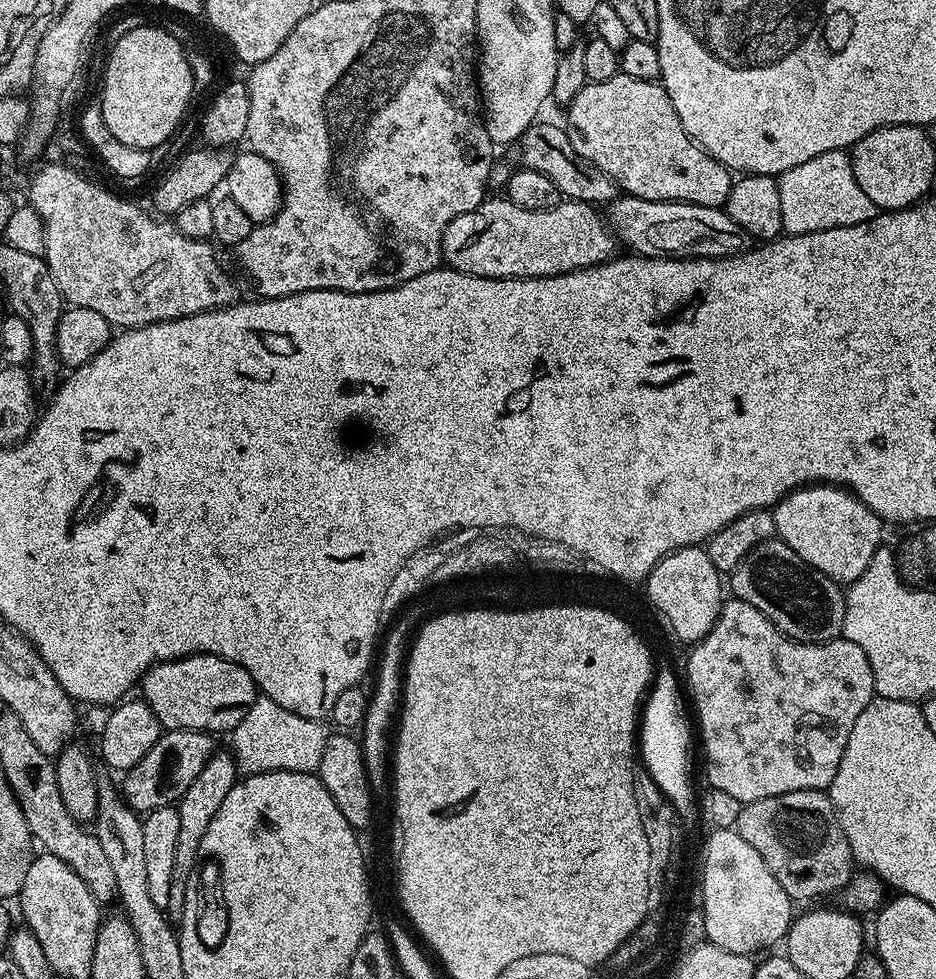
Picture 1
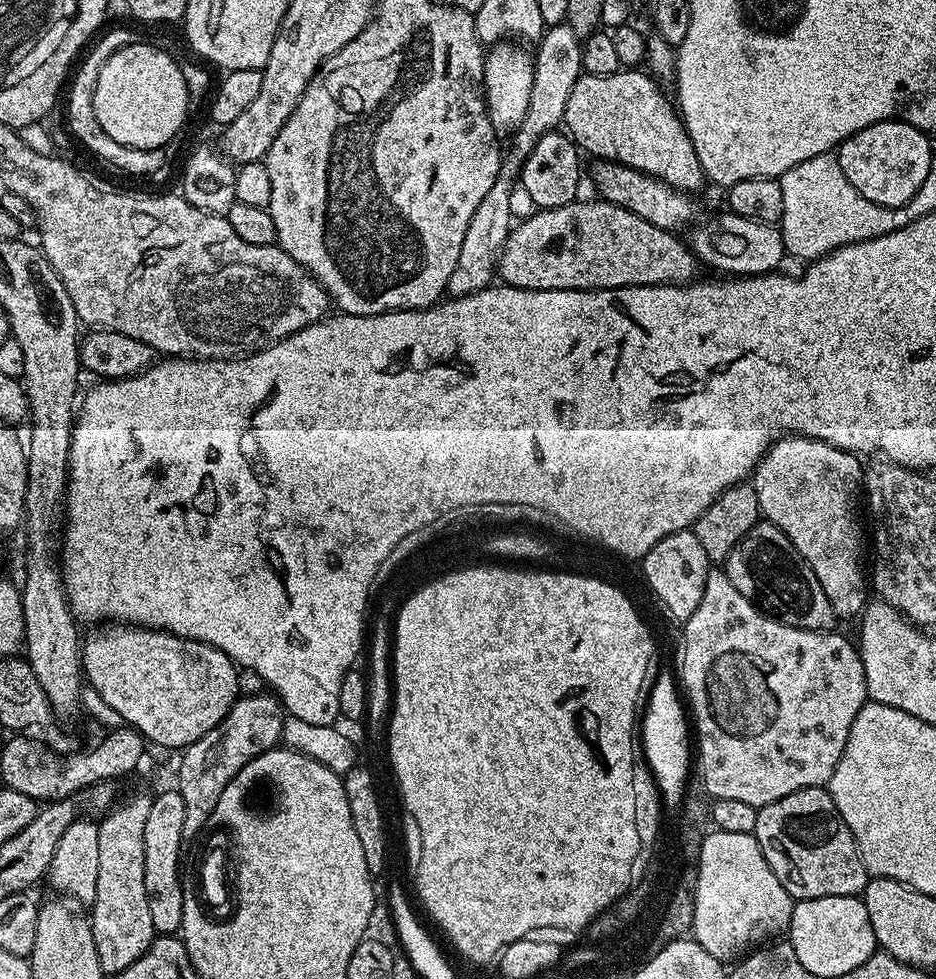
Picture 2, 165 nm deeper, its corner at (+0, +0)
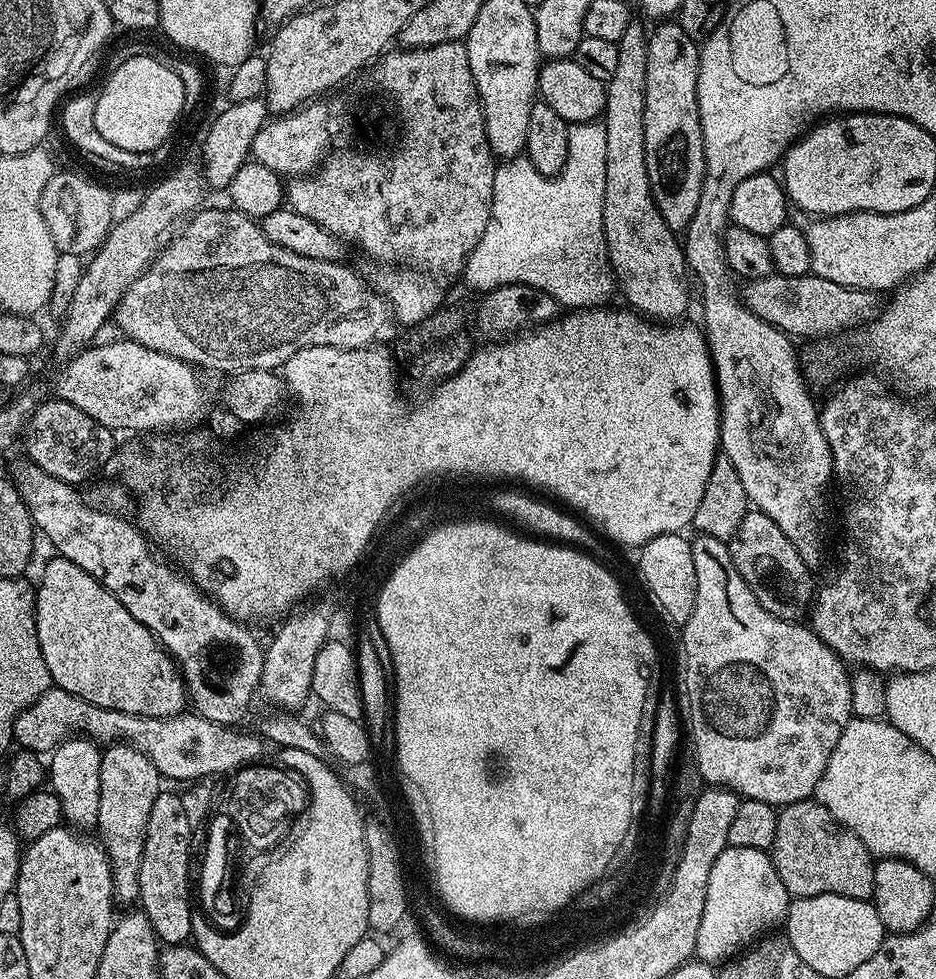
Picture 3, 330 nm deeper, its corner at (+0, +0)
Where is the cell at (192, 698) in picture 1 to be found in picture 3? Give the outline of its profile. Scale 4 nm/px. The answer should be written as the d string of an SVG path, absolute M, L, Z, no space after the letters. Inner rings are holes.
M53 555L52 561L40 572L36 590L36 633L42 659L55 687L66 690L94 706L118 710L139 716L179 716L189 703L188 689L175 660L150 634L142 622L130 615L130 610L110 594L82 566L74 566L64 556Z

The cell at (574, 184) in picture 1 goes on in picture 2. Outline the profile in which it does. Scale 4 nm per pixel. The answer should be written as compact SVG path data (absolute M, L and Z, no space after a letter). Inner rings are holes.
M600 160L593 164L596 165L592 168L592 180L600 191L597 192L599 199L609 200L612 204L622 206L638 214L638 218L646 218L646 222L654 222L654 226L667 232L676 232L683 220L697 219L696 204L692 201L695 199L689 193L679 192L677 188L671 188L654 176L647 176L636 168L618 164L614 160Z

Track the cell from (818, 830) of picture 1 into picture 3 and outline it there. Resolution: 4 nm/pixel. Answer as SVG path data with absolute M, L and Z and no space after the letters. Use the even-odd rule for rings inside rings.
M815 798L785 804L779 809L770 855L789 897L838 894L855 900L872 899L876 869L872 853Z

